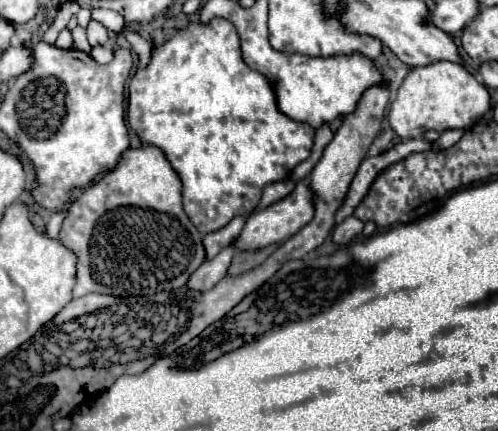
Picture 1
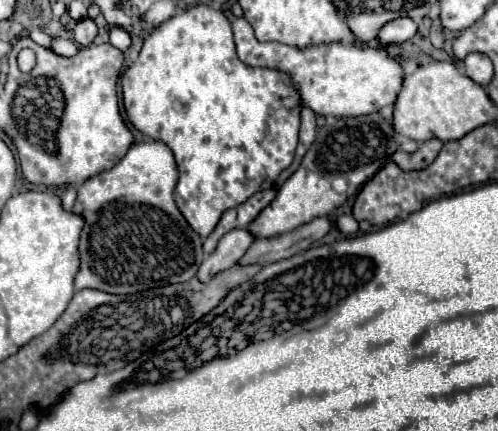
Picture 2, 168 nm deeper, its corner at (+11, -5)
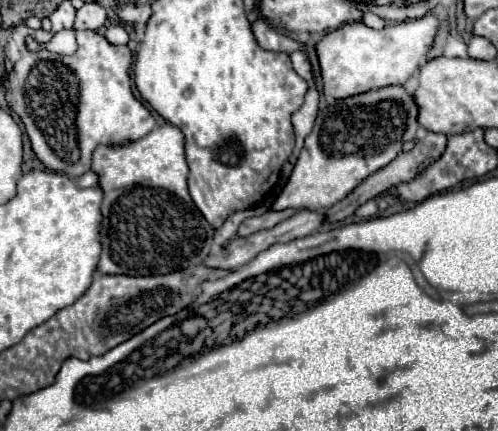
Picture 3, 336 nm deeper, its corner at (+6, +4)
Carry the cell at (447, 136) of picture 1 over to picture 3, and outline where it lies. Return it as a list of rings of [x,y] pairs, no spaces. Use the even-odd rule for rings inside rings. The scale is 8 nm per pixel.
[[[429,132],[423,140],[417,140],[417,142],[415,142],[415,148],[413,148],[411,152],[401,152],[389,166],[385,166],[385,168],[377,170],[375,174],[371,174],[371,176],[369,176],[361,186],[357,186],[345,200],[341,200],[341,202],[333,204],[331,208],[327,208],[327,210],[325,210],[327,222],[339,222],[339,220],[351,216],[351,214],[353,214],[361,204],[365,204],[367,200],[371,200],[371,198],[375,198],[375,196],[387,192],[389,188],[395,188],[397,184],[411,182],[411,180],[413,180],[417,174],[421,174],[429,164],[433,164],[437,158],[441,158],[441,154],[445,152],[445,146],[447,146],[447,136],[445,136],[445,134]]]

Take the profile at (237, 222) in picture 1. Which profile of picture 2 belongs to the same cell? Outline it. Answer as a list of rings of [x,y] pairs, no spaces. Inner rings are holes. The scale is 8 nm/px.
[[[274,189],[258,191],[256,195],[252,195],[252,199],[248,199],[248,203],[242,203],[240,207],[228,209],[228,211],[222,215],[222,219],[218,221],[216,229],[204,239],[204,253],[210,255],[210,253],[216,249],[216,245],[218,245],[218,241],[220,241],[220,237],[222,237],[224,233],[228,233],[228,231],[232,231],[232,229],[240,229],[240,227],[246,229],[246,227],[250,225],[250,221],[256,219],[256,215],[258,215],[274,197],[276,197],[276,191],[274,191]]]

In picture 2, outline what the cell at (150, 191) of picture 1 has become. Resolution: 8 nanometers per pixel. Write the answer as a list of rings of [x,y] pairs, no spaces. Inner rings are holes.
[[[144,141],[132,145],[120,163],[116,163],[110,171],[98,173],[82,183],[72,209],[74,215],[84,219],[78,245],[80,269],[74,277],[76,291],[98,289],[112,295],[132,295],[136,291],[184,283],[196,275],[200,263],[204,261],[202,237],[194,233],[174,203],[176,181],[178,171],[172,151],[160,141]]]

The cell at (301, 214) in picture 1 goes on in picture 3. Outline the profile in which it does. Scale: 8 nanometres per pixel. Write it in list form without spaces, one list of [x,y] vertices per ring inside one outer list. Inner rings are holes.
[[[383,86],[337,100],[321,110],[311,134],[305,138],[305,146],[297,158],[289,182],[273,202],[273,210],[321,210],[337,204],[365,178],[387,166],[401,152],[403,142],[415,142],[415,132],[419,128],[417,110],[419,106],[405,86]]]

